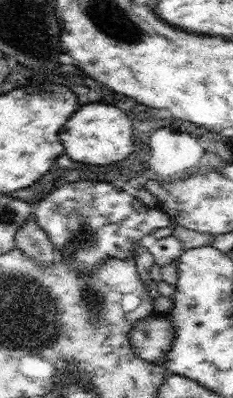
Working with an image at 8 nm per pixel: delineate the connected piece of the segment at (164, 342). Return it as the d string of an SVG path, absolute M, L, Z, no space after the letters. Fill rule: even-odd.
M154 311L150 318L137 322L130 333L130 344L135 355L148 363L163 365L174 340L174 327L169 314Z

